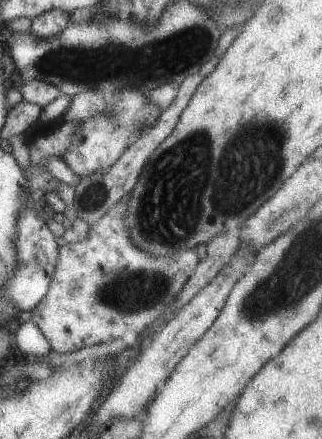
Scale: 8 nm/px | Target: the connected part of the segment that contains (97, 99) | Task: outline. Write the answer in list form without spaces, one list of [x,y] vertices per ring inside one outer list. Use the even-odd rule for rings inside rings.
[[[89,89],[77,93],[70,96],[69,107],[62,113],[63,120],[77,123],[86,118],[93,118],[104,111],[106,104],[107,99],[101,91]]]

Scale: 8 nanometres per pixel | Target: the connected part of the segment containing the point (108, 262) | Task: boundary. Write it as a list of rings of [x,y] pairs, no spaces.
[[[126,198],[117,201],[95,224],[89,225],[85,240],[58,248],[58,259],[47,292],[28,310],[31,322],[43,333],[51,351],[70,353],[83,346],[109,342],[121,337],[123,332],[139,334],[159,318],[195,270],[199,261],[196,249],[178,250],[170,257],[151,258],[133,248],[129,231],[124,227],[125,215]]]

